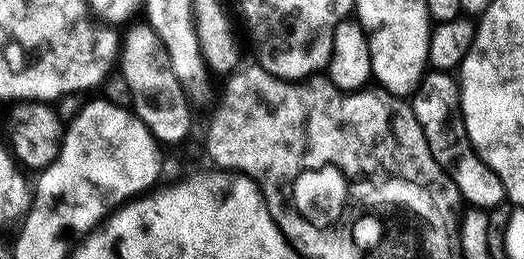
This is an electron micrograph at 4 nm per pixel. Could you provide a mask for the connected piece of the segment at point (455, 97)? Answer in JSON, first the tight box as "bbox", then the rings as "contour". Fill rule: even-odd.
{"bbox":[409,71,507,210],"contour":[[[428,71],[410,97],[409,103],[425,134],[425,142],[429,142],[429,154],[433,154],[433,158],[437,158],[445,174],[449,174],[449,178],[457,186],[460,197],[470,207],[484,210],[496,208],[504,203],[507,191],[501,178],[497,178],[491,167],[476,154],[465,130],[458,79],[451,72]]]}

